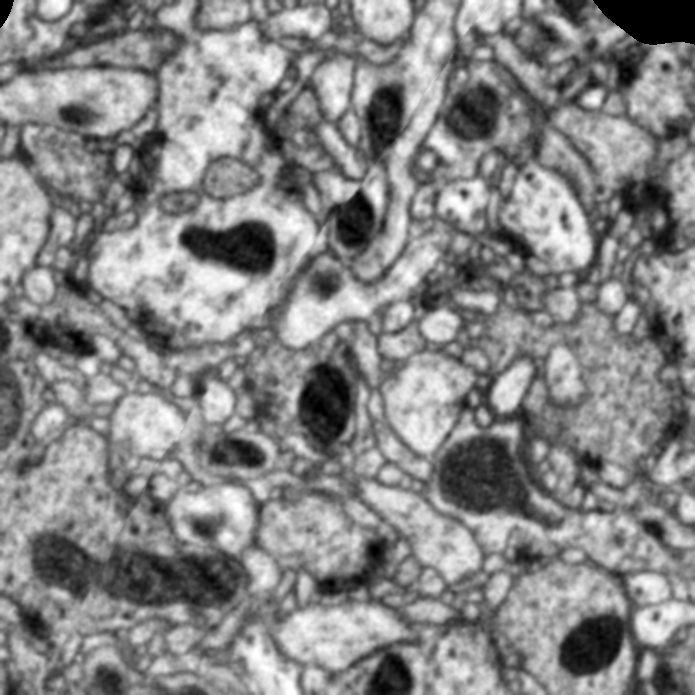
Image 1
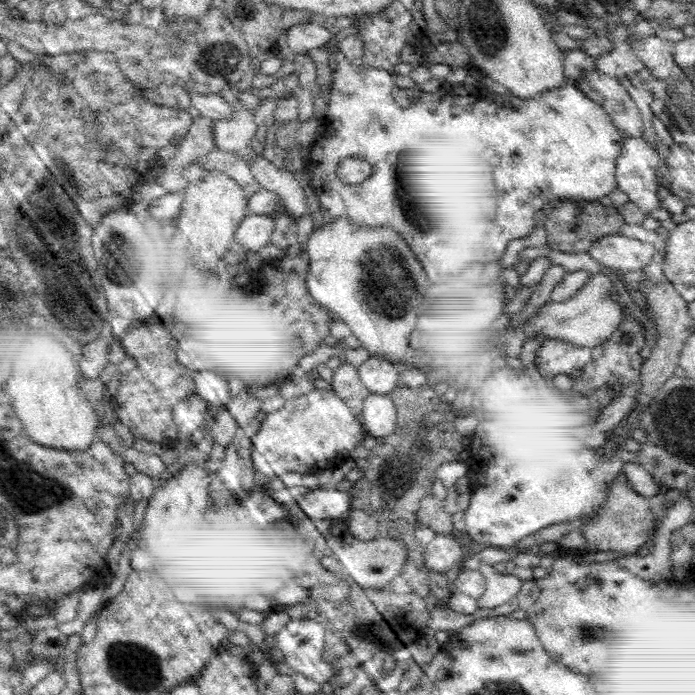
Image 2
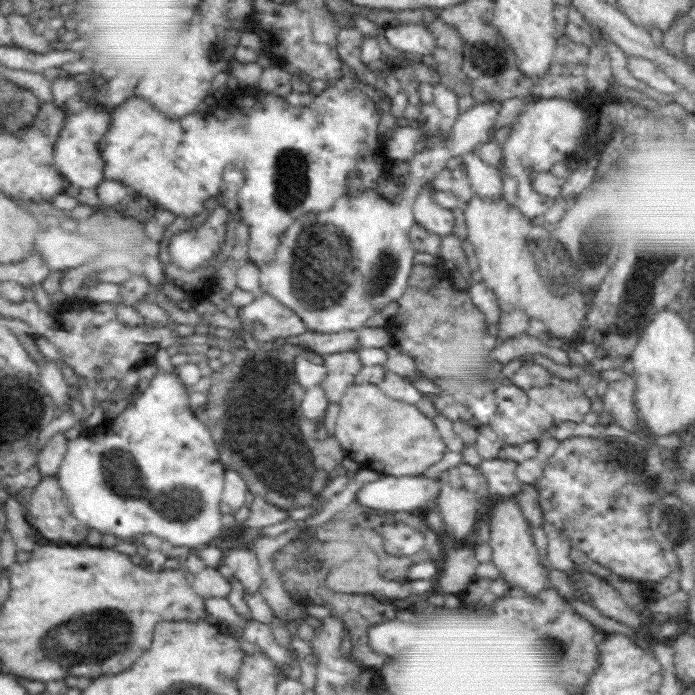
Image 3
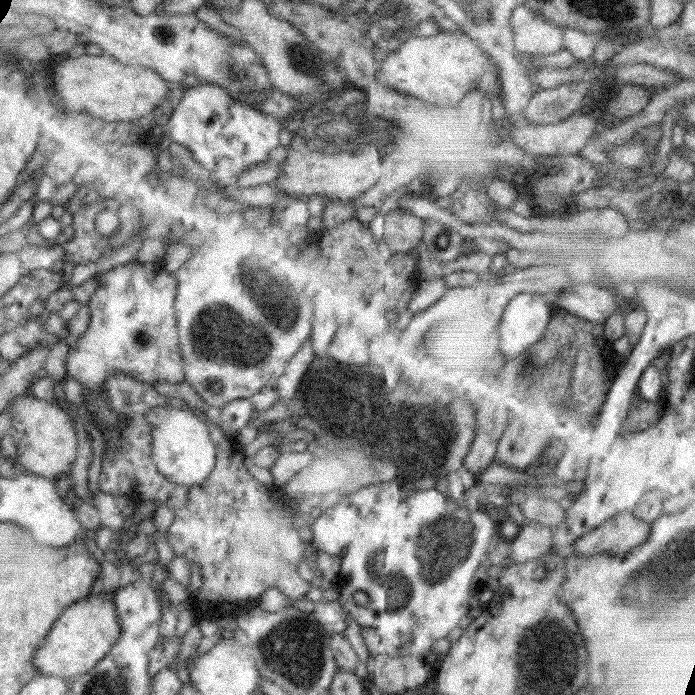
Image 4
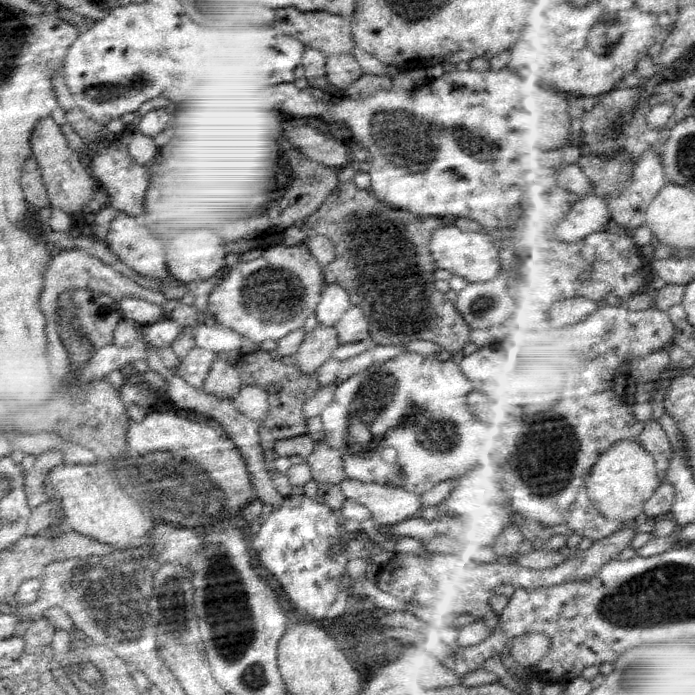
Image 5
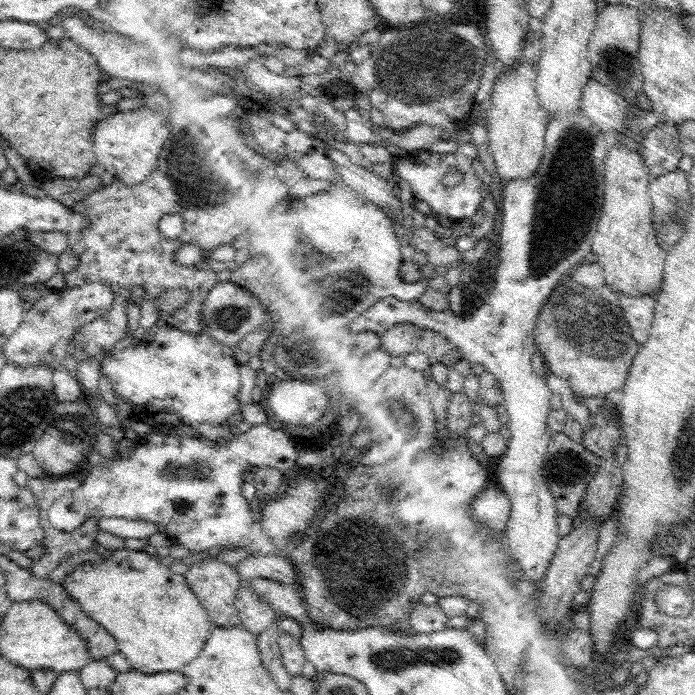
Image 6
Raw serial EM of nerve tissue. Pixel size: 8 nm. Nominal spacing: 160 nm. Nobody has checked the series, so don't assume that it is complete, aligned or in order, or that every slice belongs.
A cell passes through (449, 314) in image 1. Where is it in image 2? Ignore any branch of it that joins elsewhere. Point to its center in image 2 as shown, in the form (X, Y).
(379, 416)

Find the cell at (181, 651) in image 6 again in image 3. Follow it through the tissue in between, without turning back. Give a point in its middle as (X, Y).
(74, 611)

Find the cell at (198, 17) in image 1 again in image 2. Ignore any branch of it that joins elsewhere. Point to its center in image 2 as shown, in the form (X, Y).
(603, 89)

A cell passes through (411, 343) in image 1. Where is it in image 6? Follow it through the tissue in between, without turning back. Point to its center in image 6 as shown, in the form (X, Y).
(402, 339)

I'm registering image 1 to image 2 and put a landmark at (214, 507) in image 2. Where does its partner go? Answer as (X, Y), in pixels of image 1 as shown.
(459, 517)

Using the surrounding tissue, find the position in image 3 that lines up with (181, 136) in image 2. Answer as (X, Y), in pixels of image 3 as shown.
(528, 138)

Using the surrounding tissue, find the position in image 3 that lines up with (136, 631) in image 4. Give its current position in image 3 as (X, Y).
(12, 253)

